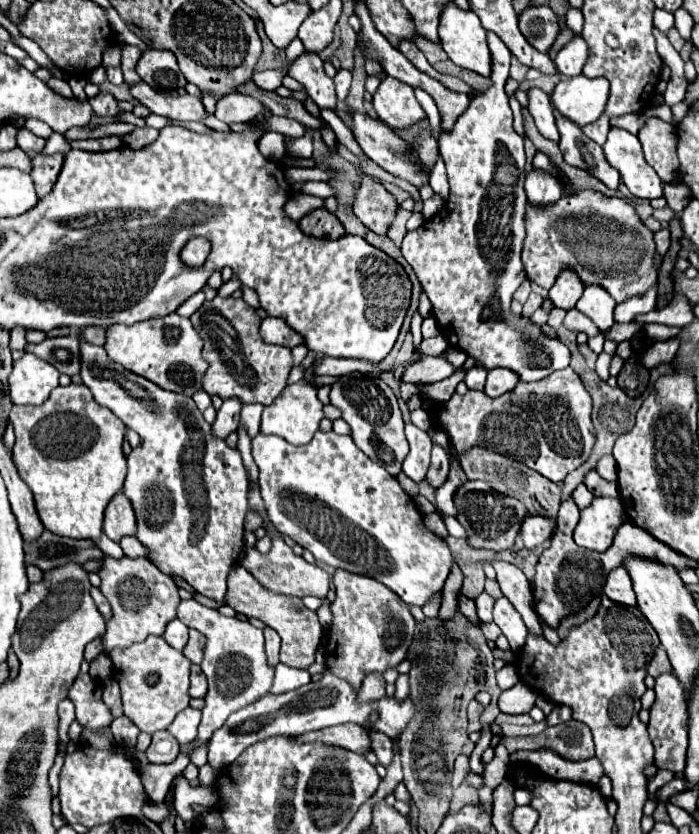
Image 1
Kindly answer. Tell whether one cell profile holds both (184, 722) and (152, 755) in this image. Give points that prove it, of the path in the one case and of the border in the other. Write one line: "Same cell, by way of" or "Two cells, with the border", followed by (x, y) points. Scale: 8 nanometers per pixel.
Two cells, with the border (167, 730), (180, 743), (180, 746), (182, 746), (183, 750)

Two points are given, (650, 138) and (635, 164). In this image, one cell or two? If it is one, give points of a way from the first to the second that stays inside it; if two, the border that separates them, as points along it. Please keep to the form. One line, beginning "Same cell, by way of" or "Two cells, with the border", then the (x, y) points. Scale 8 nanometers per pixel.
Two cells, with the border (637, 136), (642, 145), (645, 161), (655, 169), (661, 181), (664, 181), (664, 184)

